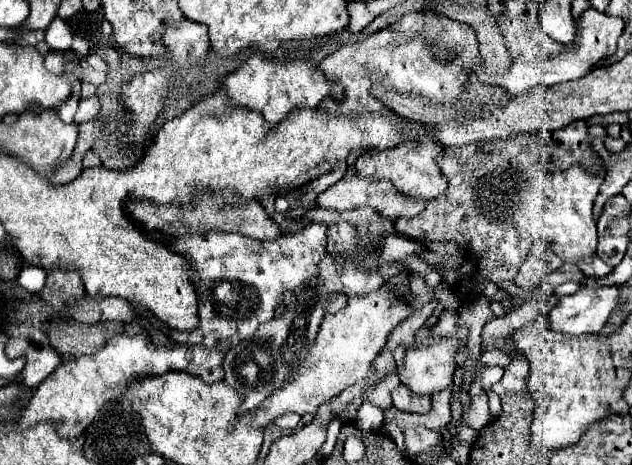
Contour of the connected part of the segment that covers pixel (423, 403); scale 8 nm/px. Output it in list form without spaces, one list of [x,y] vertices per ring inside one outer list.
[[[400,384],[400,388],[396,388],[392,392],[392,404],[404,412],[416,412],[416,414],[424,414],[430,410],[432,406],[432,398],[430,396],[418,396],[414,394],[408,386]]]

